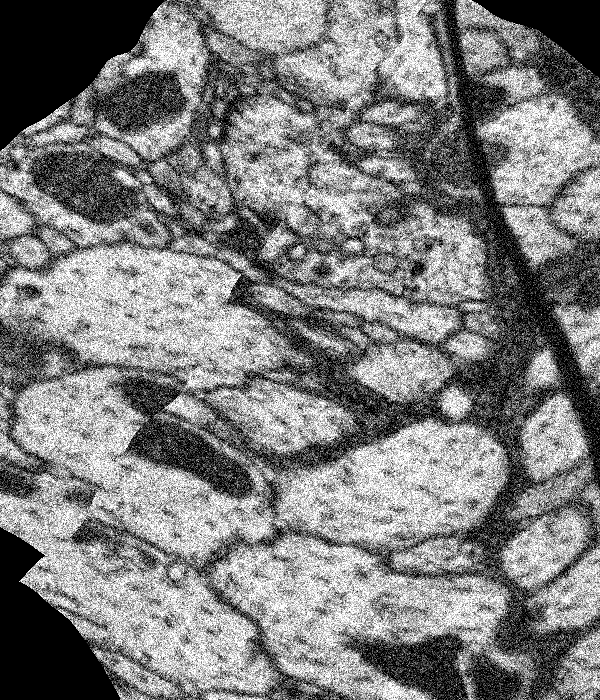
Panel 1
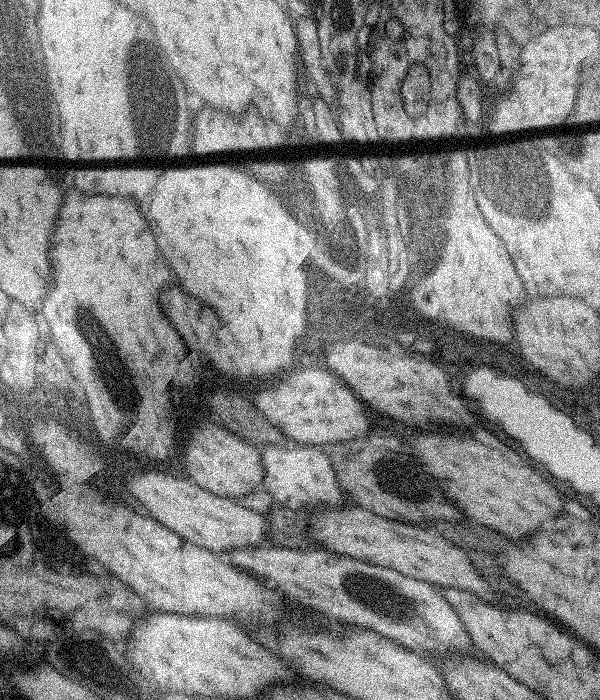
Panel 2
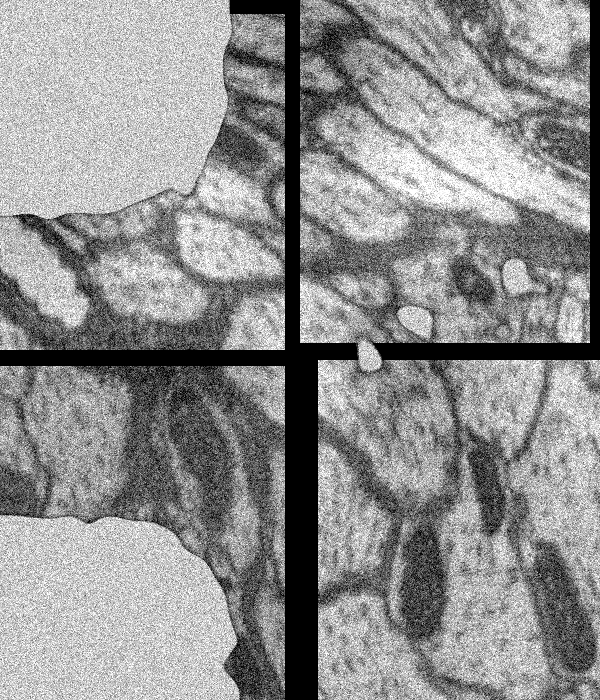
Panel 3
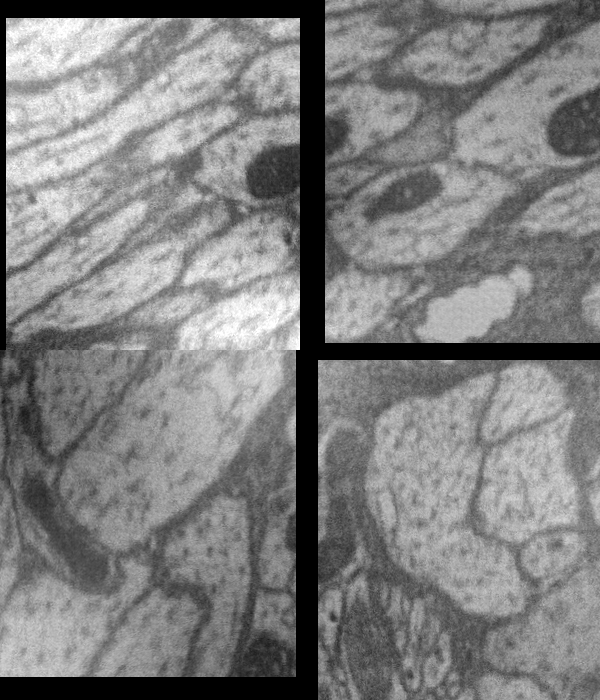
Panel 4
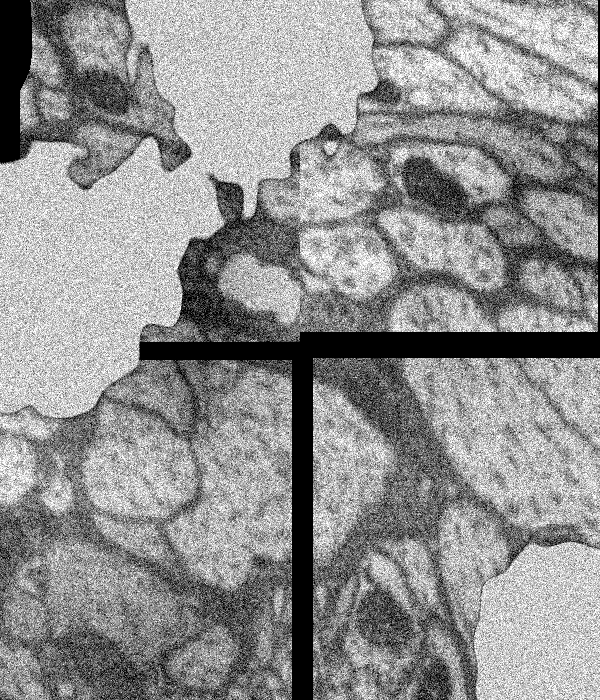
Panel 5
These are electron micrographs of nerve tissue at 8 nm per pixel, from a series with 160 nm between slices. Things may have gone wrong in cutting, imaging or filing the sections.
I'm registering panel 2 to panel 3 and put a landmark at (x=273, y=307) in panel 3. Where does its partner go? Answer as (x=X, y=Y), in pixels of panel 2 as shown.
(x=260, y=288)

